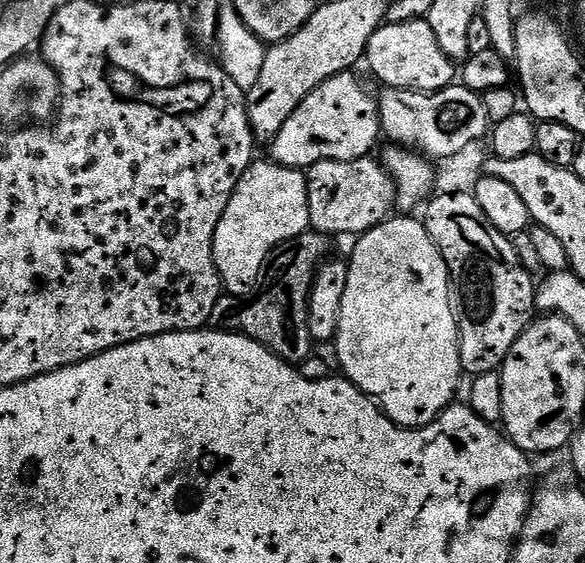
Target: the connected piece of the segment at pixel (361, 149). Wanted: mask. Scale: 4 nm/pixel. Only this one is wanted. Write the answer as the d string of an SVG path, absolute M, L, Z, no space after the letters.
M355 73L334 75L325 81L297 109L293 117L281 125L281 133L270 140L270 158L283 167L309 169L321 161L353 161L372 154L375 142L381 139L378 98L355 76Z

